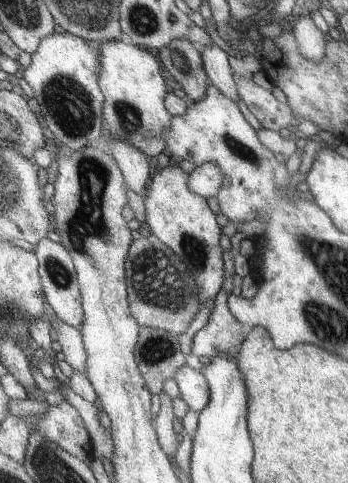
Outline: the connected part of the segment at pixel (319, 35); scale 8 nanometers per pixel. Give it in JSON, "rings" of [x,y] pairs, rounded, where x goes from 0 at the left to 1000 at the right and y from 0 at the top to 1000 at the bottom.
{"rings":[[[859,33],[842,66],[871,116],[891,118],[894,124],[917,124],[917,128],[934,120],[934,68],[911,58],[911,50],[894,35]]]}

